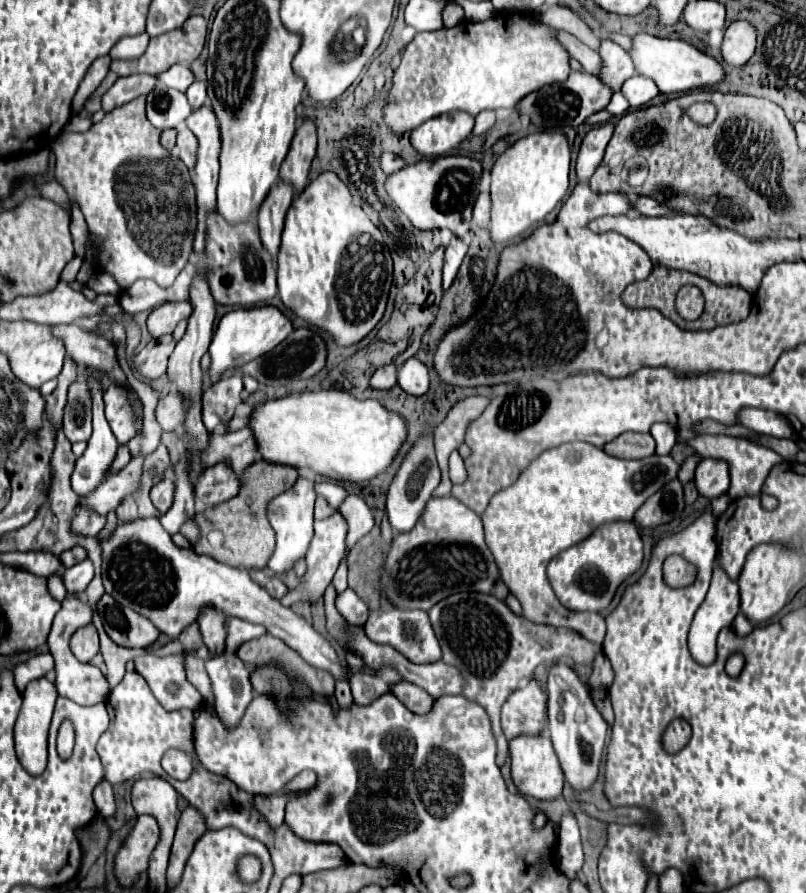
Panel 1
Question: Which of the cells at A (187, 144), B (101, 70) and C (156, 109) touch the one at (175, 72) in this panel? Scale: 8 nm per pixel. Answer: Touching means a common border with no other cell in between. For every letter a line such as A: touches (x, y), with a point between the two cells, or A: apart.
A: apart
B: apart
C: touches (171, 87)

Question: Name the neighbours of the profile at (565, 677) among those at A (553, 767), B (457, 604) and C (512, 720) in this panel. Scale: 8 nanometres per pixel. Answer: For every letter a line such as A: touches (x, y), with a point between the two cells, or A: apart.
A: touches (561, 767)
B: touches (562, 662)
C: touches (546, 700)

